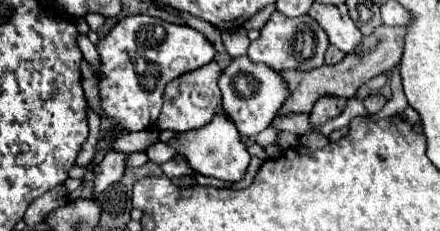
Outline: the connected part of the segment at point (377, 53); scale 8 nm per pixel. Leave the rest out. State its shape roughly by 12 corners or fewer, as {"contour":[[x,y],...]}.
{"contour":[[379,26],[339,64],[279,72],[285,114],[309,114],[321,96],[351,98],[393,70],[403,26]]}

